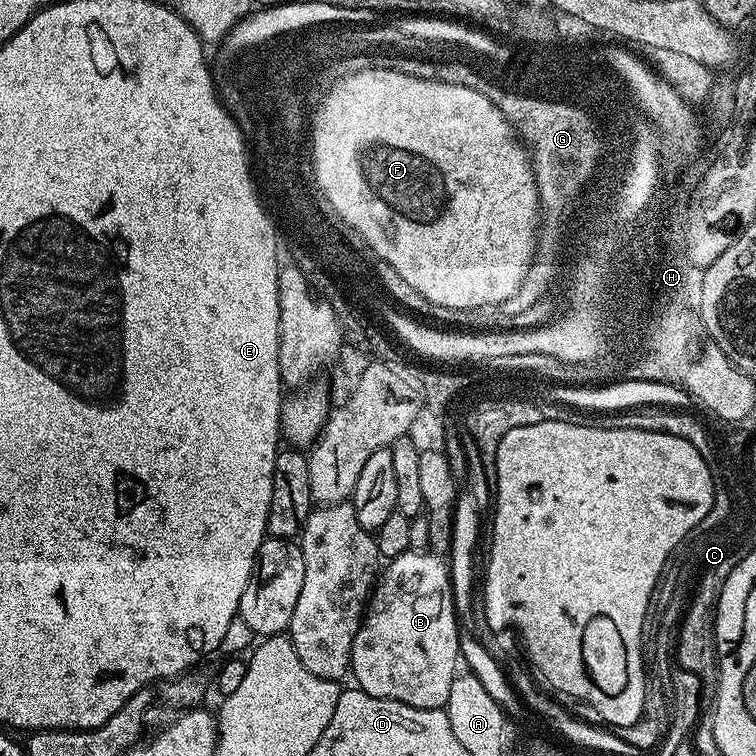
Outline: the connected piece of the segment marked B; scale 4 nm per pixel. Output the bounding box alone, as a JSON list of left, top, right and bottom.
[350,550,462,708]

